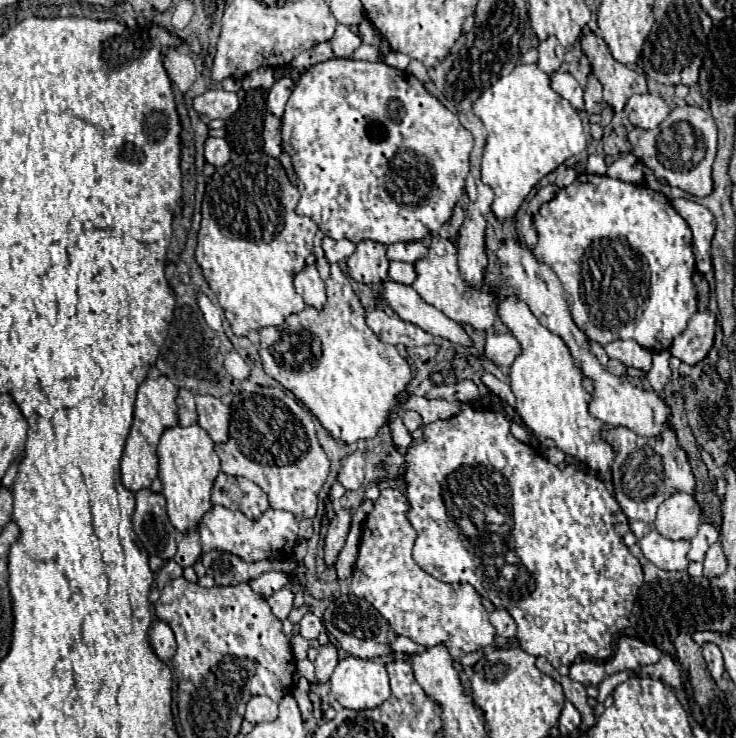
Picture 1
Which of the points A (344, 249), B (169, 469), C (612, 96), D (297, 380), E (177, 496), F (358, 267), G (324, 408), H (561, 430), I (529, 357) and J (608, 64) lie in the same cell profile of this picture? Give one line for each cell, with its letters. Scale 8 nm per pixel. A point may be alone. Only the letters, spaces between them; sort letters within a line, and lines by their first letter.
A
B E
C J
D G
F
H I

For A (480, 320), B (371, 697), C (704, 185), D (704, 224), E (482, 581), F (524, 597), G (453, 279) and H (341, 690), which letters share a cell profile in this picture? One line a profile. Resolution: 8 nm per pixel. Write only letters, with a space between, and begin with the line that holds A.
A G
B H
C
D
E F

